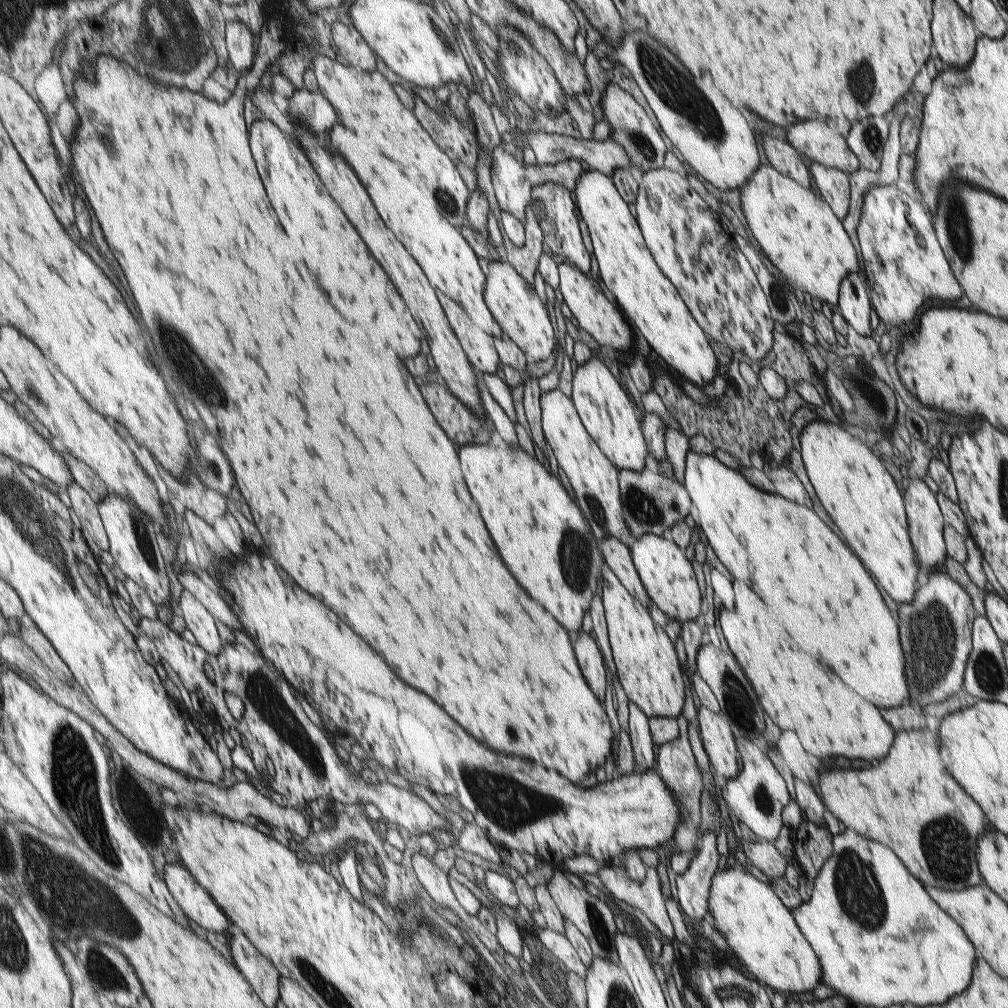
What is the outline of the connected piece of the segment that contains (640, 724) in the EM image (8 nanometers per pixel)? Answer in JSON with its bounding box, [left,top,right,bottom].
[629,702,656,772]

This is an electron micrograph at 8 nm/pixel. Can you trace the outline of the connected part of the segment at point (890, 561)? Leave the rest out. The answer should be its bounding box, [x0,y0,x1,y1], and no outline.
[800,419,918,604]

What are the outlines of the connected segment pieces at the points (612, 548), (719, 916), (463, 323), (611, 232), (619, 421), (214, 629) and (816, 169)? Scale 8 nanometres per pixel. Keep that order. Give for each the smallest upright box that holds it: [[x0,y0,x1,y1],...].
[[602,535,650,605],[708,866,824,996],[437,291,498,375],[575,170,722,388],[572,354,648,472],[181,591,224,656],[809,162,850,220]]

